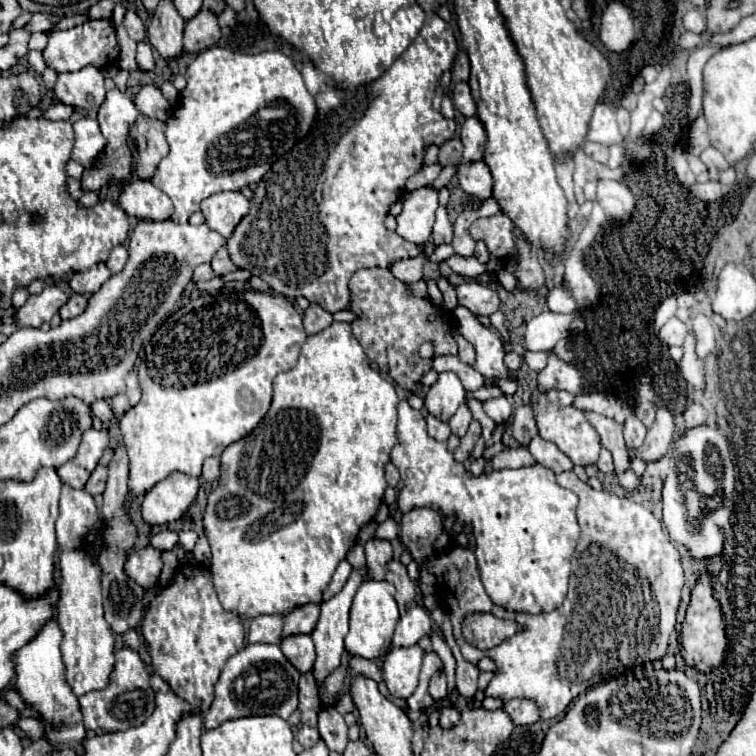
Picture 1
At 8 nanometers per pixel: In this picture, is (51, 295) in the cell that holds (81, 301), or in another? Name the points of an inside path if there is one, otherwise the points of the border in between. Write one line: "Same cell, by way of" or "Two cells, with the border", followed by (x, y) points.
Two cells, with the border (59, 314), (60, 308), (62, 308), (62, 306), (64, 306), (64, 304), (66, 304), (66, 302), (69, 300), (69, 294)

